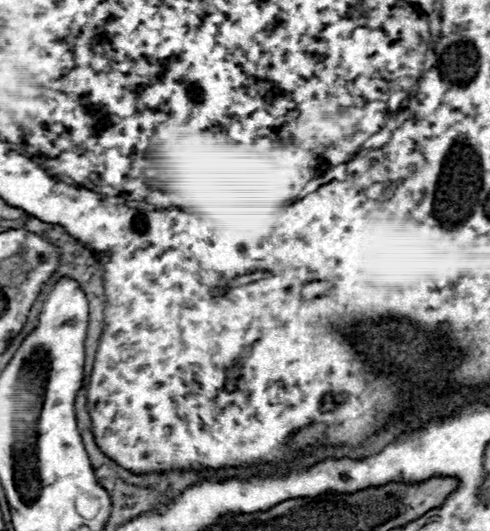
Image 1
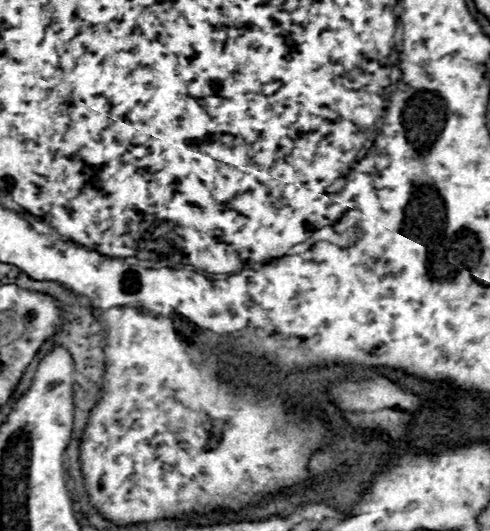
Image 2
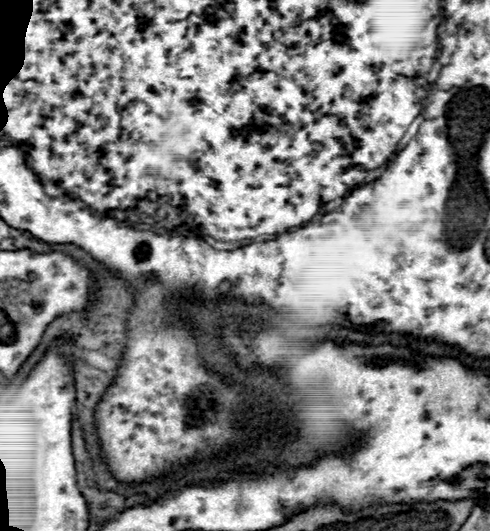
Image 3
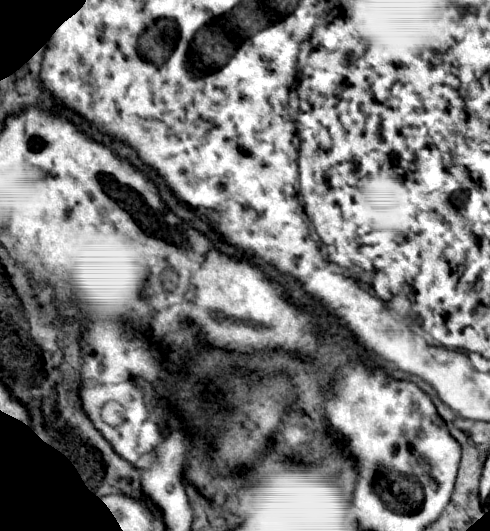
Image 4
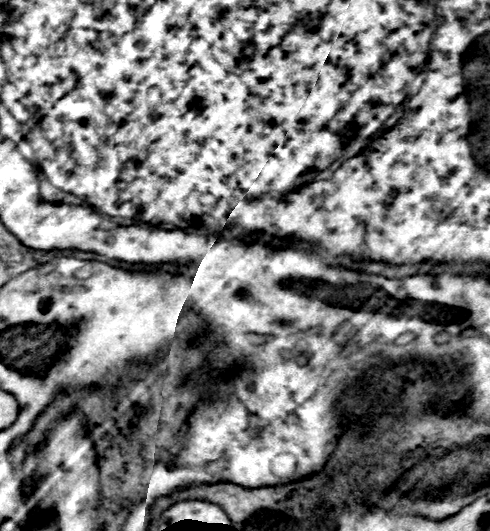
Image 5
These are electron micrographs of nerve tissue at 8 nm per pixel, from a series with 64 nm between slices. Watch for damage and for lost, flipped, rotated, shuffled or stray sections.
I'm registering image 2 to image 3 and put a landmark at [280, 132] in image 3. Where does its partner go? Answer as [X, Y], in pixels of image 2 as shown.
[237, 143]

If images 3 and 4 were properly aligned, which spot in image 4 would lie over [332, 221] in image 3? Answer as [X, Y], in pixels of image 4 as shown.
[279, 165]

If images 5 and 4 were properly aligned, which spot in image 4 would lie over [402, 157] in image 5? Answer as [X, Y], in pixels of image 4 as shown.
[263, 117]

